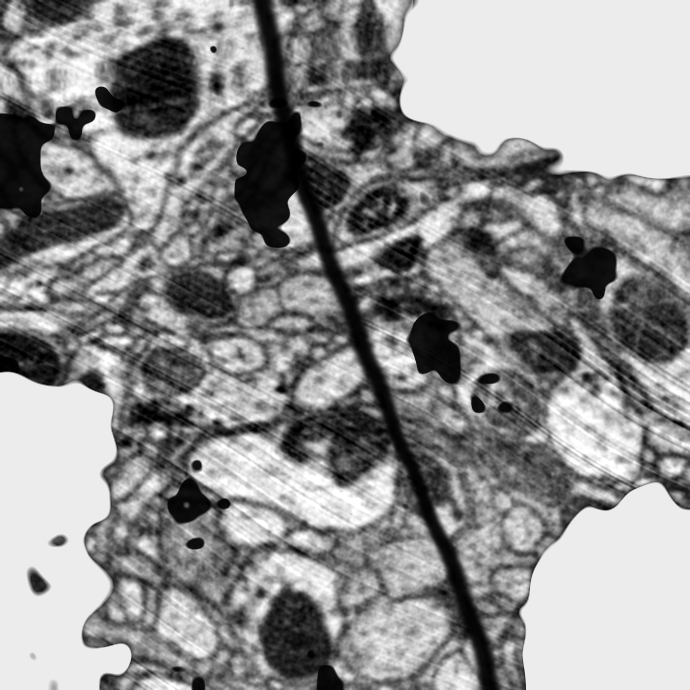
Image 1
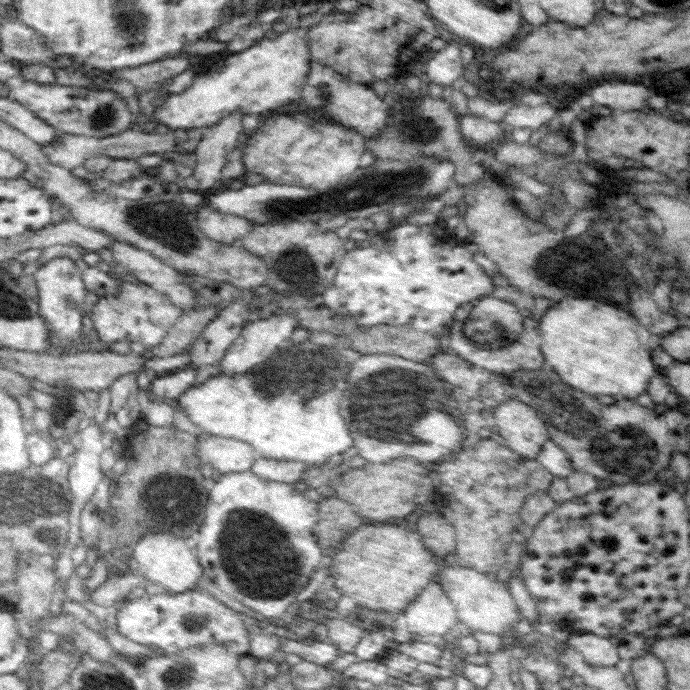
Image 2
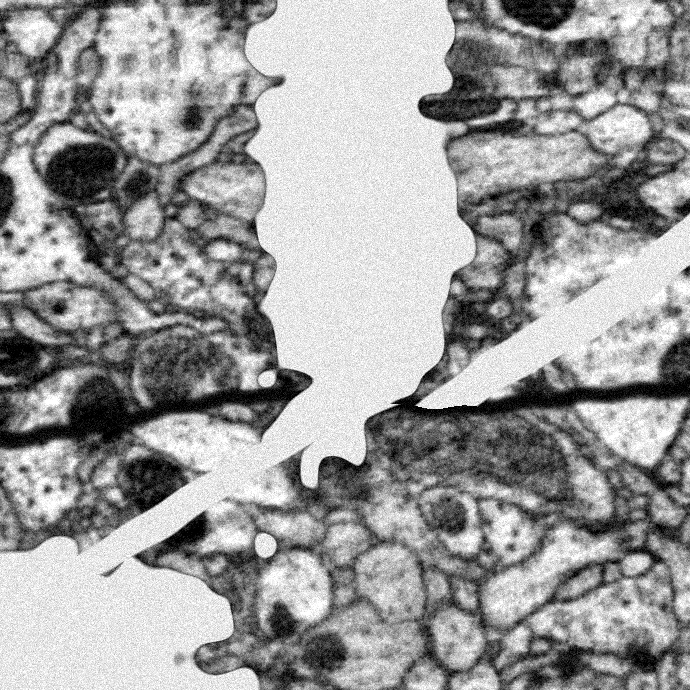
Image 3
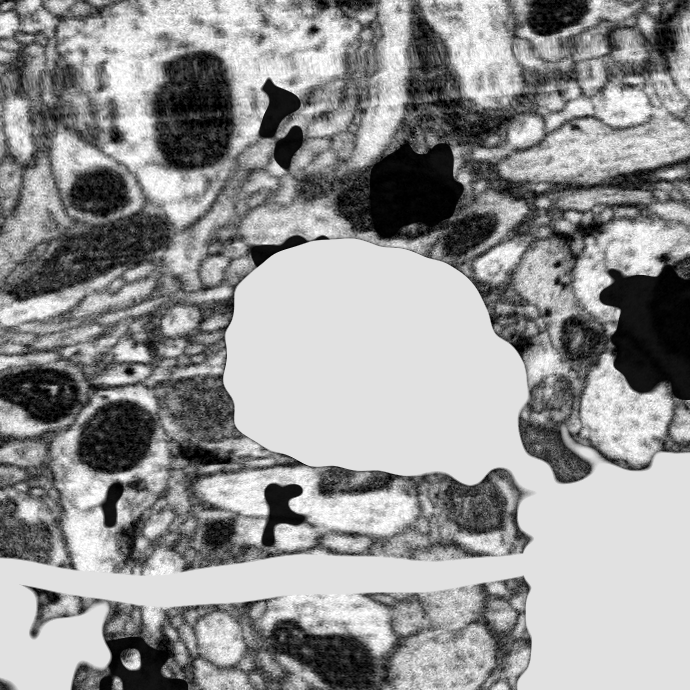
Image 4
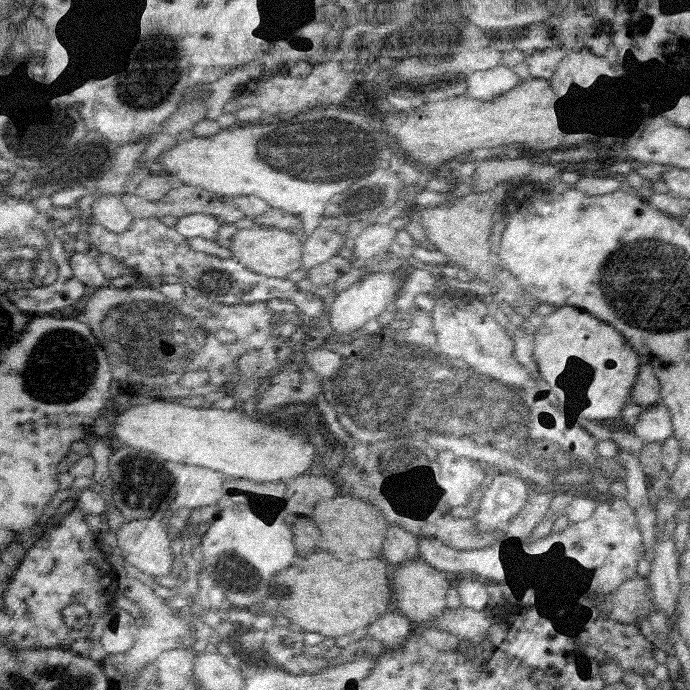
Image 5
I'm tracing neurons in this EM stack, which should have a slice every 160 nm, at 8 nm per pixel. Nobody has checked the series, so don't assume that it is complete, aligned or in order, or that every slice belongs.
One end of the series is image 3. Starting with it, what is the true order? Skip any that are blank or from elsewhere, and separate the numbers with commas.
3, 5, 4, 1, 2

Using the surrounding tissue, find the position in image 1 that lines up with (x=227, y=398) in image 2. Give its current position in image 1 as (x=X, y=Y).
(x=276, y=456)

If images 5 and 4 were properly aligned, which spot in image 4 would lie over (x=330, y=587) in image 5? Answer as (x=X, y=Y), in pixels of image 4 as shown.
(x=425, y=659)

